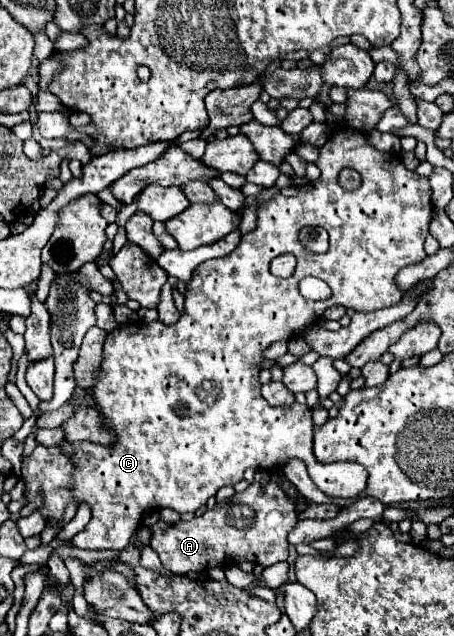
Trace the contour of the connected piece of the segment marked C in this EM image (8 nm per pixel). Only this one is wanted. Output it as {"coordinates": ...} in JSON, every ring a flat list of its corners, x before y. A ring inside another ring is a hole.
{"coordinates":[[346,126,346,128,334,128,328,142,324,146,320,146,320,156,318,160,314,162,318,168,320,168,320,178,314,180,310,184,310,188,304,192,304,194,298,194,298,196,274,196,272,200,268,202,262,202,256,210,256,228,248,234,242,236,238,248,234,252,230,252,228,256,222,256,222,258,210,258,206,260,204,264,200,264,190,282,186,284,186,302,184,302,184,314,180,314,180,320,174,324,174,326,166,326,162,322,150,322,148,326,146,324,124,324,122,328,110,332,106,336,106,342,104,342,104,348,102,348,102,362,100,362,100,368,96,370,96,378,94,378,94,386,90,390,90,396,94,398,96,402,96,408,98,412,102,414,102,428,112,432,114,434,114,444,110,446,102,446,102,444,94,444,90,440,84,440,84,442,60,442,58,446,44,446,44,444,38,444,34,448,34,452,30,456,22,456,22,480,24,480,24,498,26,498,26,504,32,504,38,496,42,496,42,506,36,508,44,520,46,520,46,526,60,526,62,524,62,518,64,518,64,512,68,508,68,504,72,500,76,500,78,504,88,504,90,510,92,510,92,520,88,522,88,526,74,534,70,538,70,542,82,550,106,550,106,548,114,548,114,550,124,550,128,546,128,540,132,538,132,534,138,530,140,522,142,522,142,516,146,512,152,512,152,510,162,510,162,508,172,508,174,512,196,512,200,506,206,504,206,500,210,496,214,496,218,492,218,488,222,486,234,486,236,482,242,480,244,472,248,468,254,468,254,470,280,470,282,466,286,466,290,460,298,458,302,460,306,466,308,466,308,474,310,478,316,482,316,486,328,494,328,496,336,496,336,498,354,498,358,496,364,486,366,486,366,480,368,480,368,472,364,466,356,464,356,462,334,462,334,464,320,464,314,454,312,454,312,430,314,430,314,424,312,424,312,412,308,406,304,404,298,404,294,402,292,406,280,406,280,408,272,408,260,394,260,370,262,370,262,362,266,360,264,358,264,350,270,348,270,344,278,342,278,340,290,340,294,336,298,336,304,328,310,328,312,322,318,322,318,318,324,314,326,308,332,306,332,300,322,300,322,302,314,302,314,300,306,300,298,294,298,282,304,278,304,276,318,276,322,278,330,288,332,288,332,296,338,296,338,304,346,306,346,308,354,308,356,312,374,312,374,310,382,310,382,308,390,308,394,304,398,304,402,300,402,290,398,290,398,286,394,286,394,274,398,274,398,270,402,270,402,266,410,266,412,262,422,262,422,258,426,258,426,250,424,250,424,240,428,236,428,226,430,226,430,218,432,218,432,212,434,212,434,206,432,206,432,188,430,188,430,182,428,178,422,178,418,176,416,172,410,172,404,168,404,164,400,162,400,158,396,154,390,154,390,152,380,152,376,150,374,146,368,144,364,132,358,132,354,130,352,126],[342,168,354,168,360,176,362,176,362,186,354,192,348,192,344,190,340,184,338,184,338,174],[302,226,324,226,326,232,330,234,330,248,328,252,324,254,312,254,308,250,302,248,302,244,298,242,298,230],[280,254,294,254,296,260,298,260,298,266,294,270,294,274,290,278,276,278,272,272,270,272,270,262,272,258,280,256]]}

